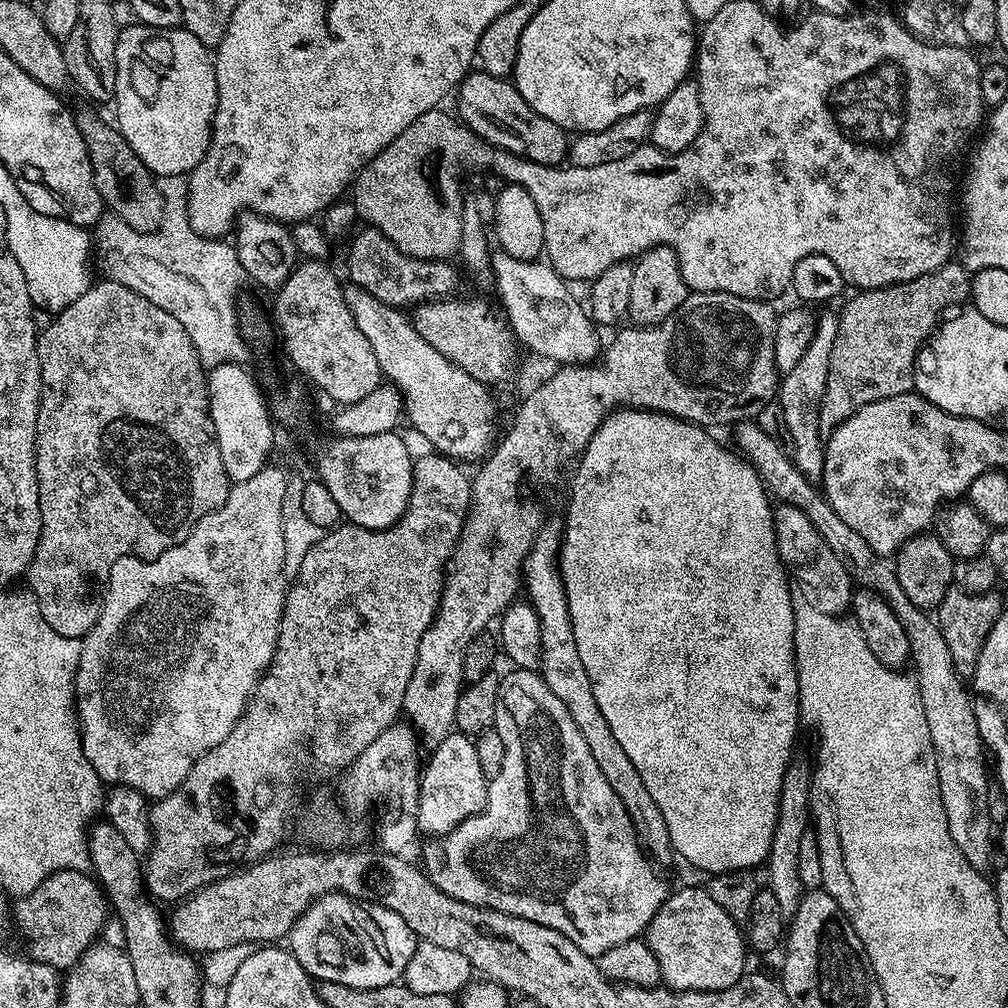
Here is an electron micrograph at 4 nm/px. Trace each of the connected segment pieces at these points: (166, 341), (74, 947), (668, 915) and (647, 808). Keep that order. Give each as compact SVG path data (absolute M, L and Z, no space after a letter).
M100 278L90 285L86 290L86 294L82 294L82 298L70 302L70 306L66 306L60 312L55 313L49 320L52 321L50 321L45 328L43 325L42 331L39 333L36 342L38 346L38 358L40 359L40 409L38 410L38 418L36 419L36 481L38 482L38 498L40 499L40 509L42 510L42 534L38 538L38 546L34 550L32 564L27 570L26 581L28 580L29 586L32 587L33 593L31 592L31 595L34 597L34 602L40 607L40 613L44 621L46 621L58 634L82 638L92 629L94 622L98 622L100 602L104 598L104 587L108 585L110 566L114 566L114 562L118 562L118 558L122 558L123 556L136 556L140 560L156 560L158 554L162 554L166 550L170 550L174 546L181 544L190 534L192 527L198 523L207 512L216 511L216 509L222 506L222 502L226 502L230 481L226 474L226 470L222 466L222 454L218 454L218 442L214 434L212 419L208 413L208 378L206 369L202 366L202 362L194 350L194 342L186 334L182 322L178 322L178 318L174 318L174 314L166 314L166 310L154 306L154 302L142 298L142 294L138 294L134 290L122 286L122 282L114 282L107 278Z
M67 868L50 874L42 886L34 889L29 896L19 897L14 904L14 928L28 939L27 955L40 964L49 964L57 970L71 970L84 957L84 951L97 943L100 931L104 928L104 919L110 916L101 887L89 876L87 871Z
M703 887L675 889L648 923L646 939L658 958L661 981L674 992L726 990L746 975L745 933Z
M546 522L534 538L524 558L522 573L522 592L527 603L532 605L538 614L540 623L540 663L538 671L543 676L546 686L562 701L562 706L570 710L570 718L574 718L574 726L582 730L582 738L586 738L586 746L590 746L590 754L594 754L594 762L598 762L598 770L614 794L622 798L622 806L626 806L626 814L630 814L630 822L634 826L636 836L640 839L640 847L657 865L668 864L674 860L670 830L666 830L666 818L662 818L662 810L658 810L658 802L650 798L650 790L646 790L646 782L642 782L642 774L634 770L634 762L626 758L626 750L614 738L606 718L602 718L602 710L598 710L598 701L594 698L594 690L590 686L590 678L586 674L586 666L582 666L582 657L578 655L578 646L574 646L574 630L568 613L568 599L564 583L560 577L560 546L562 528L559 523Z

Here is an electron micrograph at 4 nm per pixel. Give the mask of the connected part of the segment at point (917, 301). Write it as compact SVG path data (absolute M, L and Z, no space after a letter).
M960 262L946 263L938 270L922 274L922 278L914 278L910 282L857 291L856 297L838 312L838 334L830 354L830 374L820 407L821 433L831 434L843 420L862 410L862 406L870 406L870 402L913 391L912 375L918 350L936 331L946 309L953 304L965 303L971 294L972 276Z

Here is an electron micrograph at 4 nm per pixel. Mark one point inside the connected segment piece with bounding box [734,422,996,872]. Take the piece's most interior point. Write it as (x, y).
(950, 714)

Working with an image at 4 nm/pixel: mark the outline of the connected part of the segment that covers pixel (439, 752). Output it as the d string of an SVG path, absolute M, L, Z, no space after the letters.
M459 730L448 733L440 744L431 749L432 757L420 774L420 793L418 794L417 829L428 838L443 838L453 832L466 818L478 816L486 806L488 797L487 778L482 774L478 763L478 750L473 737Z

